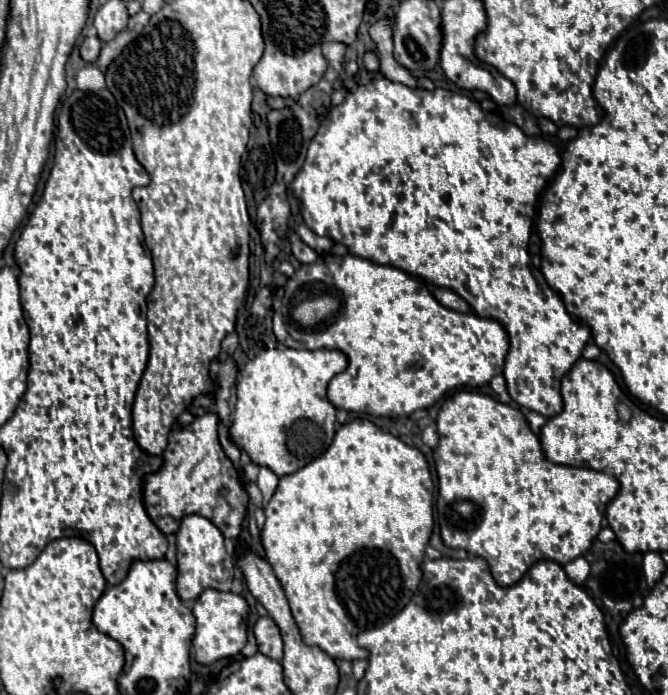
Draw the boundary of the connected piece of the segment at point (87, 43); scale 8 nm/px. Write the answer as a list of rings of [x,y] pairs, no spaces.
[[[95,36],[85,38],[83,44],[81,44],[81,48],[79,48],[79,54],[81,54],[81,58],[85,62],[95,62],[97,56],[99,56],[99,52],[101,52],[101,40],[95,38]]]

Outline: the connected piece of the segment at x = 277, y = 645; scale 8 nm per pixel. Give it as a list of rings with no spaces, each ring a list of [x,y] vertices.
[[[263,616],[257,620],[253,630],[255,630],[259,652],[273,660],[281,660],[283,658],[283,640],[281,640],[281,632],[277,624],[269,616]]]

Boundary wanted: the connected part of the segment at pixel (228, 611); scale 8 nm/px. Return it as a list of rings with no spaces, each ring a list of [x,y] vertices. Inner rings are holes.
[[[209,588],[195,600],[193,614],[197,620],[193,648],[195,648],[195,660],[199,664],[209,666],[221,658],[229,658],[241,652],[241,648],[247,642],[247,618],[249,618],[249,606],[243,596]]]

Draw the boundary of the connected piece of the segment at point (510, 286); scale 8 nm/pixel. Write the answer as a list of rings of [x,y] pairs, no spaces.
[[[381,78],[381,80],[371,80],[367,86],[359,86],[355,92],[351,92],[345,98],[343,104],[335,106],[329,112],[327,120],[319,126],[319,130],[309,146],[307,160],[305,160],[301,172],[291,182],[291,190],[301,200],[303,220],[315,234],[331,236],[335,242],[345,244],[349,248],[349,252],[355,256],[375,260],[377,264],[391,264],[395,268],[401,268],[407,274],[423,278],[425,282],[449,288],[449,290],[457,292],[467,304],[471,304],[471,308],[477,312],[477,316],[493,318],[493,320],[501,322],[509,334],[509,344],[511,344],[509,354],[505,358],[505,370],[503,370],[509,396],[523,408],[539,412],[545,418],[551,418],[551,416],[557,416],[559,412],[563,412],[563,400],[559,396],[559,380],[571,370],[571,364],[575,364],[575,360],[581,358],[583,348],[585,348],[587,340],[591,338],[591,330],[587,326],[581,326],[567,314],[559,294],[555,294],[551,288],[547,288],[547,290],[541,288],[531,272],[531,256],[529,256],[527,244],[529,244],[529,236],[531,236],[531,228],[533,228],[533,220],[535,220],[535,212],[537,212],[535,206],[537,206],[537,200],[539,200],[543,188],[547,186],[551,174],[555,176],[559,164],[561,164],[561,156],[547,138],[527,136],[521,128],[503,120],[495,112],[485,112],[477,100],[471,100],[467,96],[461,96],[457,92],[443,90],[443,88],[437,88],[431,92],[421,90],[421,88],[411,90],[405,84],[395,84],[395,82],[389,82],[387,78]]]

